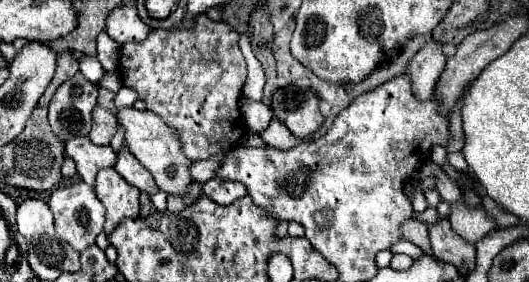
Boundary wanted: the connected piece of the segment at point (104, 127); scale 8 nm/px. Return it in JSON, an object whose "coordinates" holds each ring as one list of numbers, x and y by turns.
{"coordinates":[[96,108,92,114,92,130,90,130,90,140,98,146,108,146,112,136,116,134,118,124,116,124,116,116,112,110,104,110,104,108]]}

